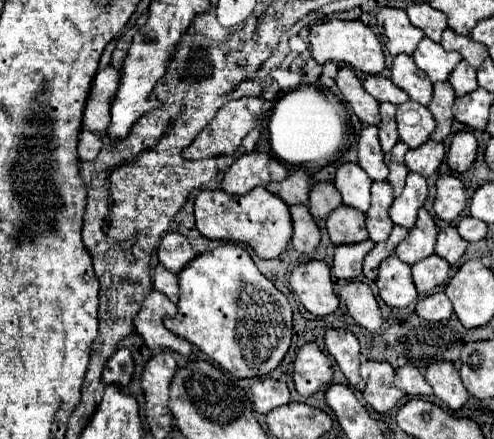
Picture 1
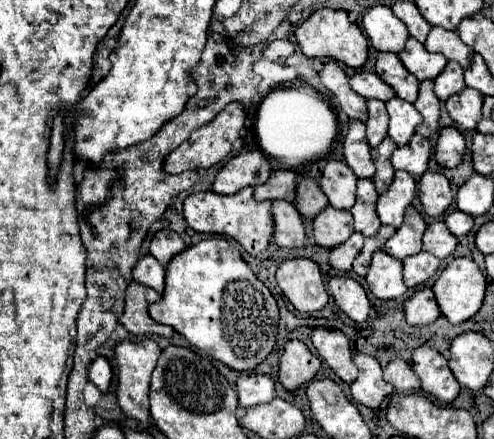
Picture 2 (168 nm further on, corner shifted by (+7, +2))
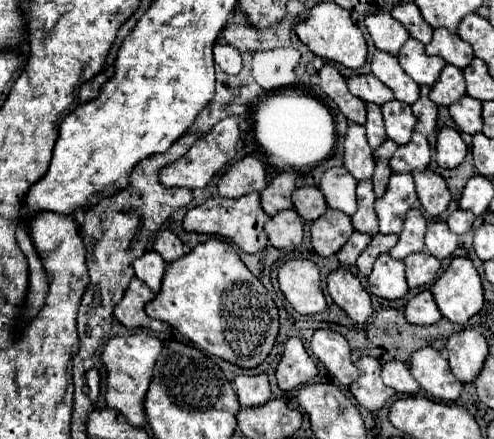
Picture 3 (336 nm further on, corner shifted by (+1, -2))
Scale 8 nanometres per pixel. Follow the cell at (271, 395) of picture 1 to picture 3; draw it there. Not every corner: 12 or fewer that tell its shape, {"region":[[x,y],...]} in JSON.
{"region":[[264,374],[236,376],[234,388],[242,406],[270,400]]}

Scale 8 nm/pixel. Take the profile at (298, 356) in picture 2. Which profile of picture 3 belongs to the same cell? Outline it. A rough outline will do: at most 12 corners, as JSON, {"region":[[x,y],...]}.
{"region":[[288,338],[276,380],[282,390],[304,386],[318,368],[300,338]]}

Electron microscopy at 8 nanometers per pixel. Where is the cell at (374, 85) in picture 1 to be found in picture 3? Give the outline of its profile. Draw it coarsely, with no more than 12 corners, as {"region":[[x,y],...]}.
{"region":[[372,74],[348,78],[348,90],[378,106],[394,100],[390,88]]}

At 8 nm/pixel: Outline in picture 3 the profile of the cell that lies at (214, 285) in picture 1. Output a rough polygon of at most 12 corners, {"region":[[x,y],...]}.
{"region":[[212,238],[166,266],[146,314],[256,368],[278,308]]}

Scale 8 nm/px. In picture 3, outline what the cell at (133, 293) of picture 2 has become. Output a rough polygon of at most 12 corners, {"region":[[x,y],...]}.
{"region":[[132,278],[114,316],[126,328],[170,332],[170,324],[146,316],[154,292]]}

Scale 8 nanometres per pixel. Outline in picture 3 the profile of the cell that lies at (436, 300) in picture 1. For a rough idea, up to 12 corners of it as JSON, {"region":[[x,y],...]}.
{"region":[[430,290],[404,308],[410,324],[436,324],[442,318]]}

